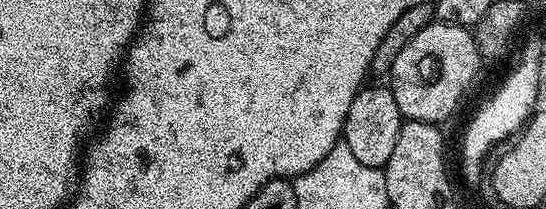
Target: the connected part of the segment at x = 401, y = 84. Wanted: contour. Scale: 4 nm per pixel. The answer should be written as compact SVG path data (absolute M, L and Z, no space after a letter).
M434 20L409 41L399 56L395 56L391 71L395 104L399 104L406 119L444 123L444 118L460 104L465 89L472 84L481 65L483 59L477 51L476 37L466 27Z

